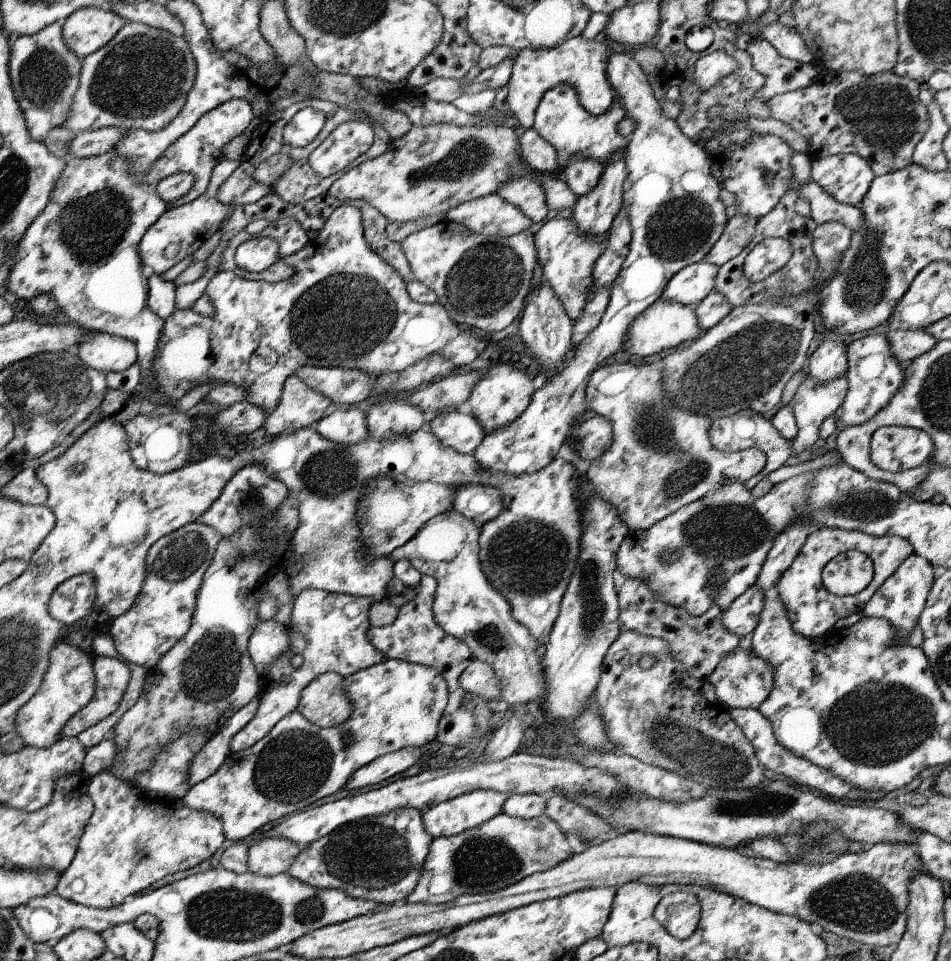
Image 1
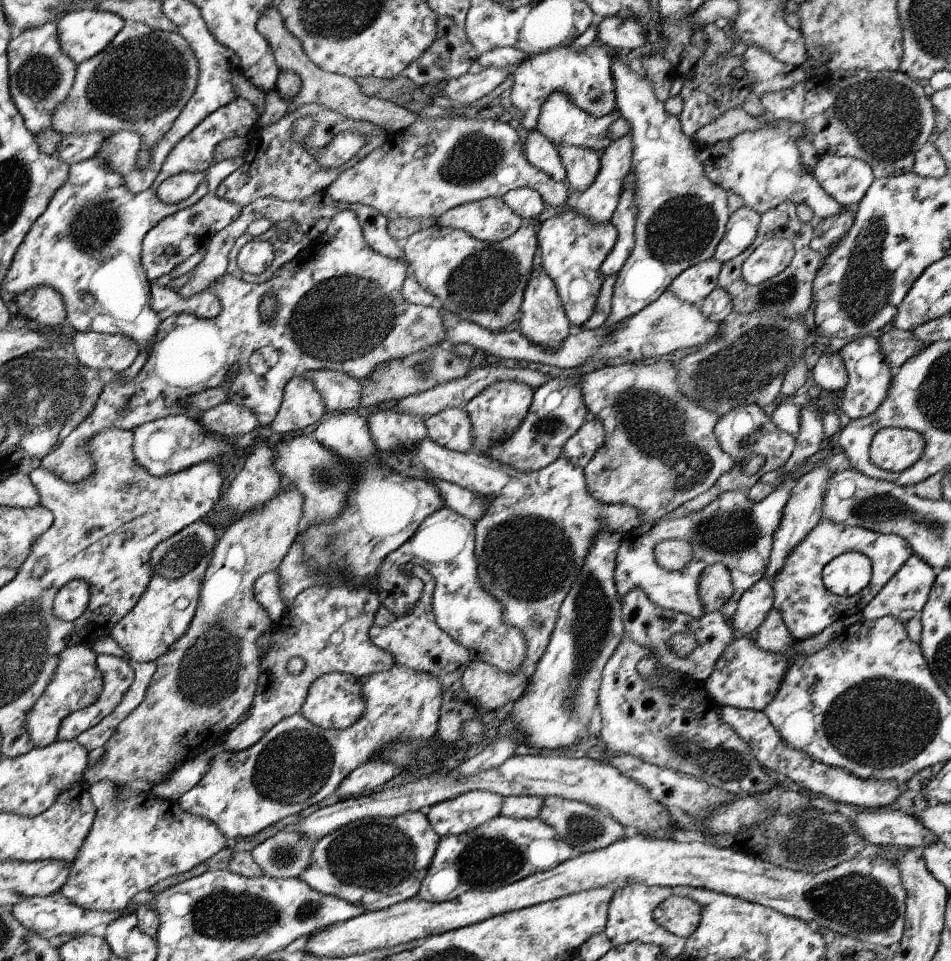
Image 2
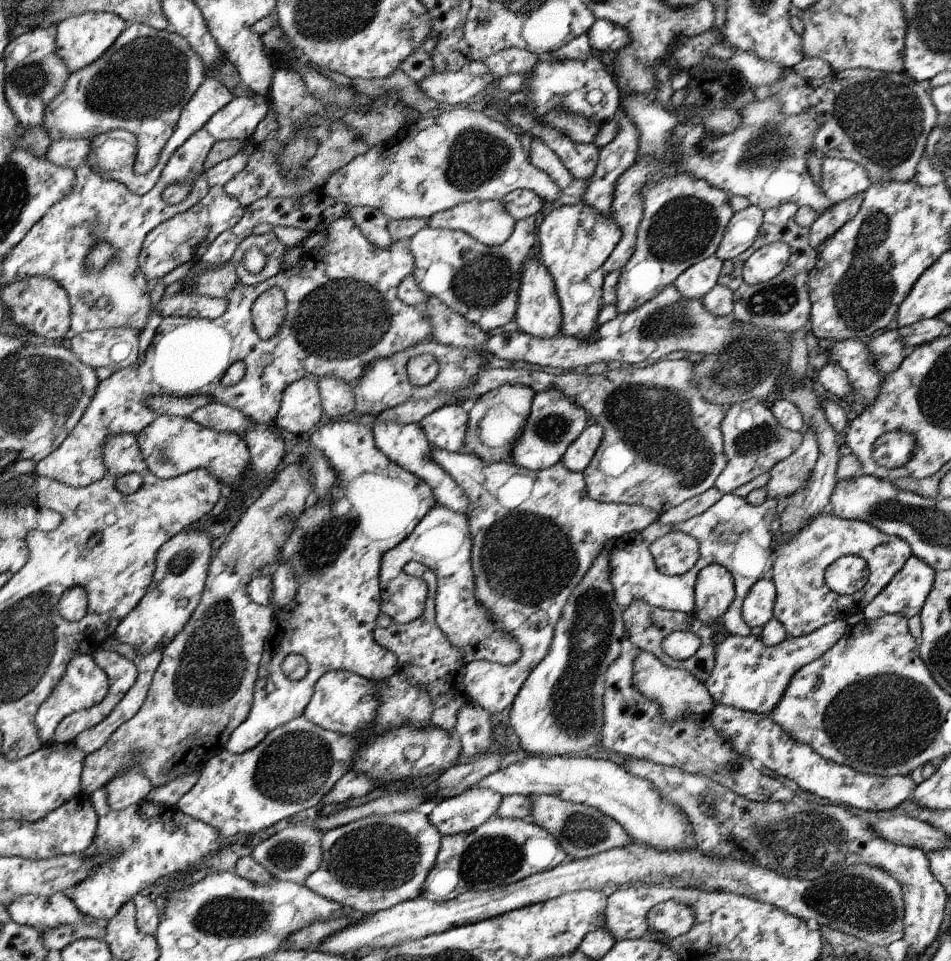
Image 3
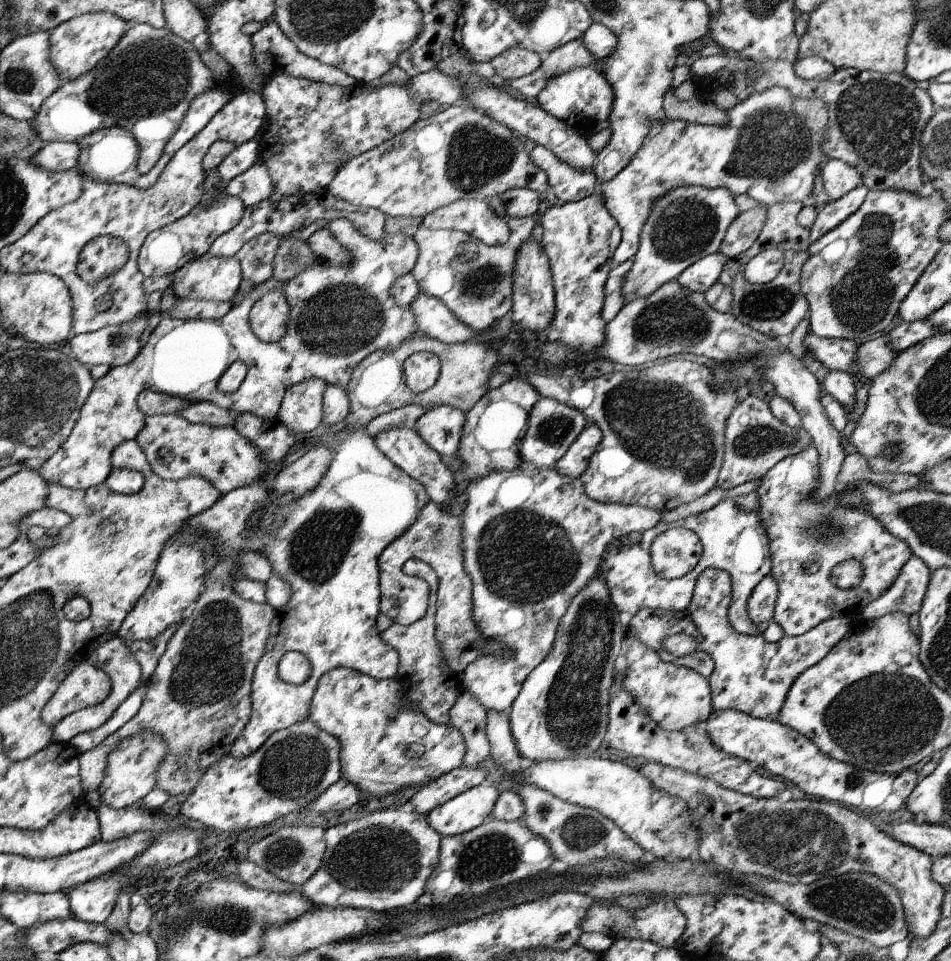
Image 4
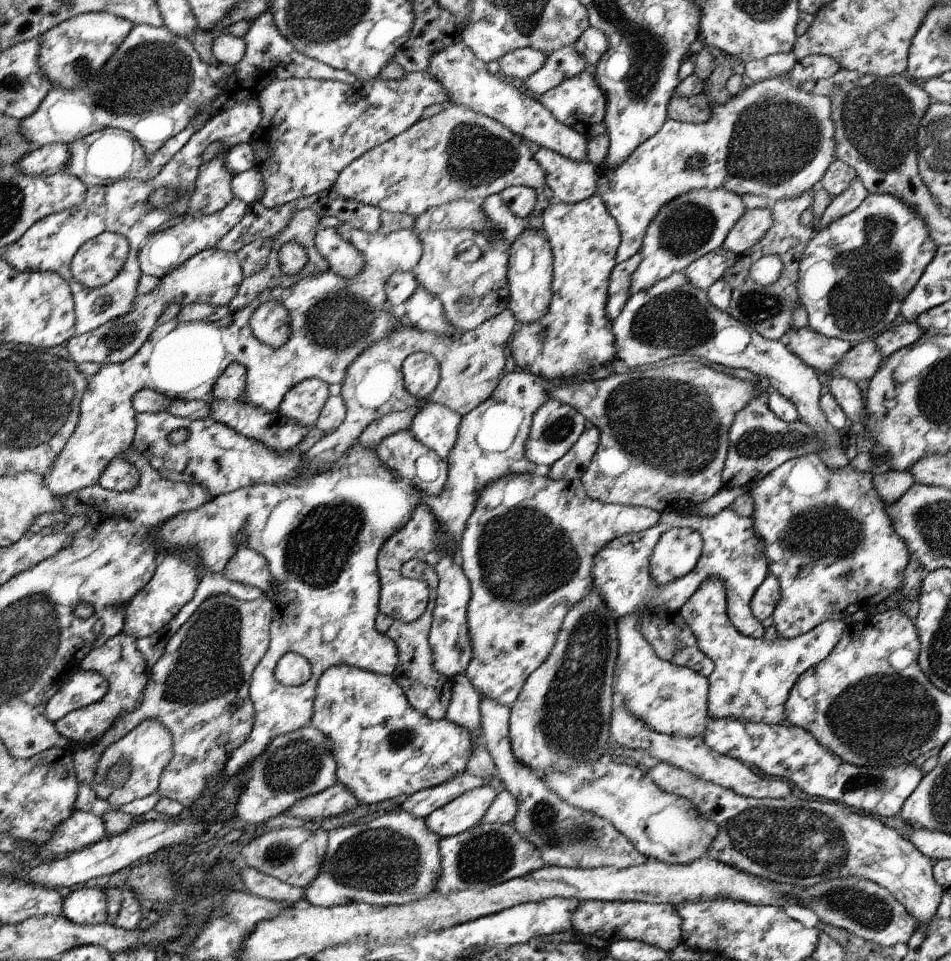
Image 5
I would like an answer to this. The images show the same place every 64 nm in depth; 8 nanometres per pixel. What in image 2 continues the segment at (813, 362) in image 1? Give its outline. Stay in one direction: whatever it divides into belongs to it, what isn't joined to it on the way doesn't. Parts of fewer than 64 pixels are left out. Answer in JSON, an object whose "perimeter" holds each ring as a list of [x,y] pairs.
{"perimeter":[[[830,348],[823,354],[815,368],[809,372],[809,376],[812,376],[810,379],[813,380],[816,385],[821,386],[823,392],[828,393],[840,393],[846,388],[848,382],[847,370],[842,357],[839,355],[839,352],[833,348]]]}

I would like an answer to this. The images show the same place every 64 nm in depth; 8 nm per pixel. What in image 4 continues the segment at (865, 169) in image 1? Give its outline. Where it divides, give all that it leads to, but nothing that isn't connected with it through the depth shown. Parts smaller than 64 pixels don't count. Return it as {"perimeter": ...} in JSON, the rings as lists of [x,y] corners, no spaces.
{"perimeter":[[[829,159],[821,168],[820,173],[831,201],[844,196],[855,186],[863,184],[859,170],[840,159]]]}

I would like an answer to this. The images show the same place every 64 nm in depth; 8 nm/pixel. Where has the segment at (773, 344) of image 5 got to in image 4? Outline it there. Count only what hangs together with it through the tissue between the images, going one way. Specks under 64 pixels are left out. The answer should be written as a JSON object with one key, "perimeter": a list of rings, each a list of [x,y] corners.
{"perimeter":[[[673,278],[659,286],[652,294],[647,297],[638,297],[628,301],[609,323],[605,332],[605,341],[598,353],[592,357],[584,359],[579,356],[579,353],[568,351],[567,347],[558,343],[544,343],[539,347],[541,352],[540,358],[547,366],[557,366],[562,363],[563,368],[568,366],[578,366],[584,364],[592,358],[602,358],[620,364],[628,364],[628,366],[642,366],[644,362],[652,362],[658,358],[666,358],[670,354],[678,354],[683,352],[692,352],[692,354],[700,354],[706,356],[710,360],[715,360],[718,363],[742,363],[751,359],[751,362],[763,371],[765,380],[774,384],[775,391],[782,398],[791,402],[801,418],[801,426],[804,427],[808,434],[813,438],[813,446],[819,452],[819,467],[820,467],[820,484],[819,488],[812,492],[813,497],[817,499],[827,499],[834,494],[836,488],[836,476],[842,468],[842,462],[846,458],[846,453],[849,448],[846,445],[846,438],[840,435],[840,432],[831,425],[828,415],[825,413],[821,403],[820,392],[823,390],[822,384],[818,383],[818,379],[804,365],[804,362],[792,355],[788,348],[776,338],[762,334],[750,326],[742,324],[731,312],[723,313],[718,309],[711,307],[705,299],[705,293],[697,293],[688,290],[685,286],[679,283],[677,278]]]}

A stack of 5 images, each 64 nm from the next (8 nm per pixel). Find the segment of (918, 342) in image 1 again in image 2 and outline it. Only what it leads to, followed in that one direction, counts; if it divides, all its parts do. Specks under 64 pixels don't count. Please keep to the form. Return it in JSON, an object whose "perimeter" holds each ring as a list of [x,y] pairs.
{"perimeter":[[[896,326],[877,339],[883,352],[883,358],[894,374],[908,358],[919,353],[919,350],[926,346],[925,343],[918,343],[910,331],[899,329]]]}

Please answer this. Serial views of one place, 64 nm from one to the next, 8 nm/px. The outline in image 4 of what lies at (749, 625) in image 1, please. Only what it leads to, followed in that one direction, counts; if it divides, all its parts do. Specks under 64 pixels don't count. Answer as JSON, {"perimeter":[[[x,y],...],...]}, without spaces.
{"perimeter":[[[771,574],[766,575],[753,590],[747,604],[747,611],[756,625],[773,617],[778,593],[777,580]]]}

